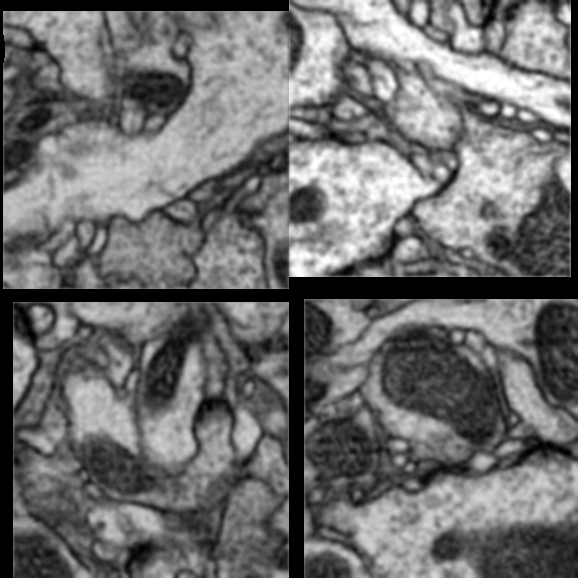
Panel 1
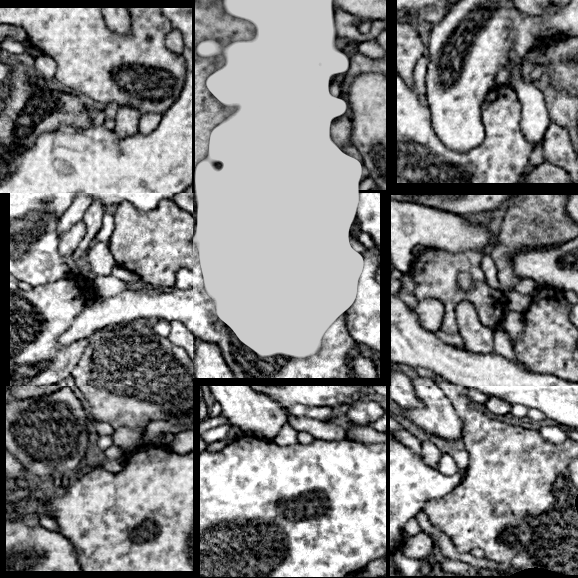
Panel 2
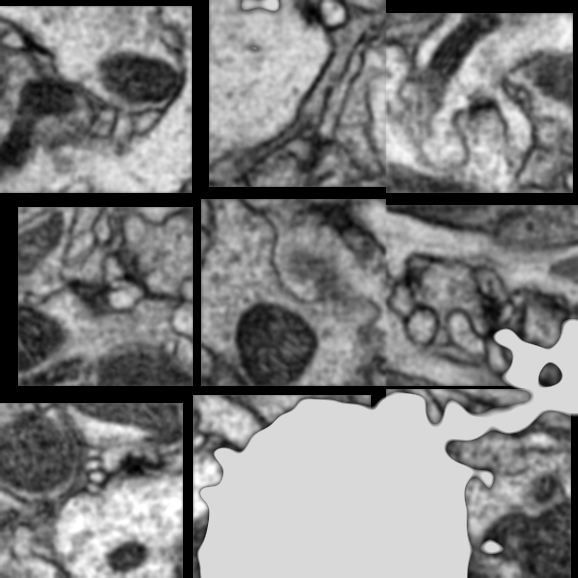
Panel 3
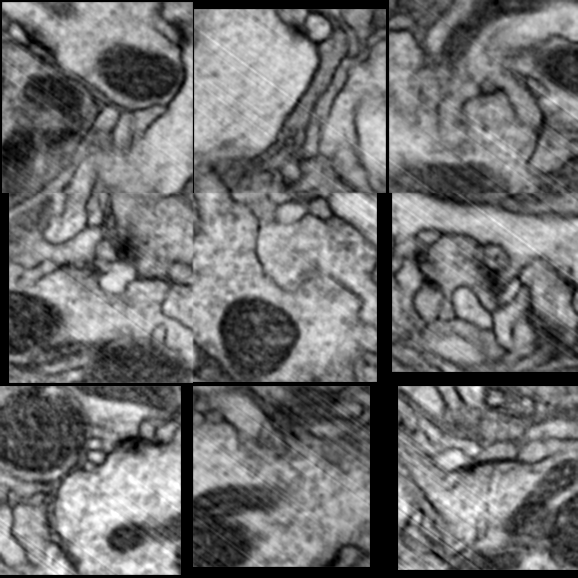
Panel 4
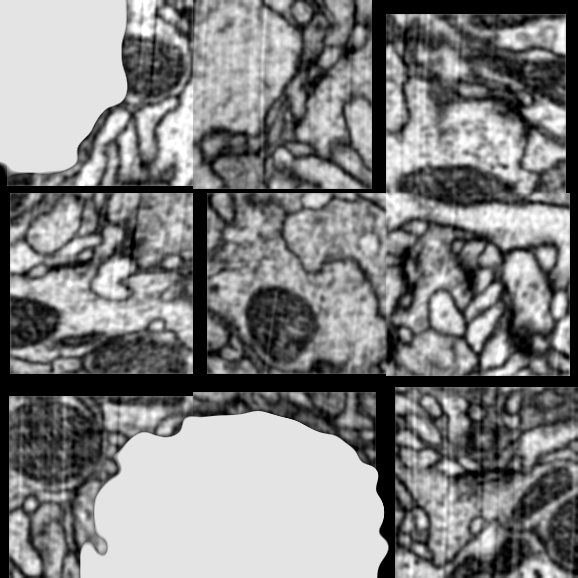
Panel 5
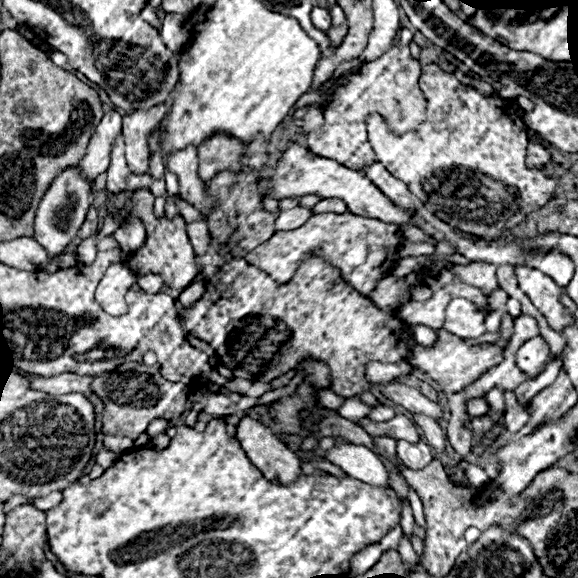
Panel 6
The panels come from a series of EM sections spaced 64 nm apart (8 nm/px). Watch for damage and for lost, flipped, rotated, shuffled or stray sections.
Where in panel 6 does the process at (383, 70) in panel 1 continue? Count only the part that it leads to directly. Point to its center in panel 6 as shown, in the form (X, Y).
(436, 439)

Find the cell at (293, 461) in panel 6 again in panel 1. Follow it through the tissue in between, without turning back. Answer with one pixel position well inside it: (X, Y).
(554, 427)

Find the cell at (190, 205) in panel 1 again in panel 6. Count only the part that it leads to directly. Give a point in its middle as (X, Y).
(199, 235)

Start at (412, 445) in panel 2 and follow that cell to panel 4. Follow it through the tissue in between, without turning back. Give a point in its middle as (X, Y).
(451, 460)

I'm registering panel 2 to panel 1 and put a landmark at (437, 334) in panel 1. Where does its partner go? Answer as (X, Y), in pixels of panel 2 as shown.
(143, 324)

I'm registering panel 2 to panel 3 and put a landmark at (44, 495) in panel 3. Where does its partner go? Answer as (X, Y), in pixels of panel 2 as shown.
(60, 471)

